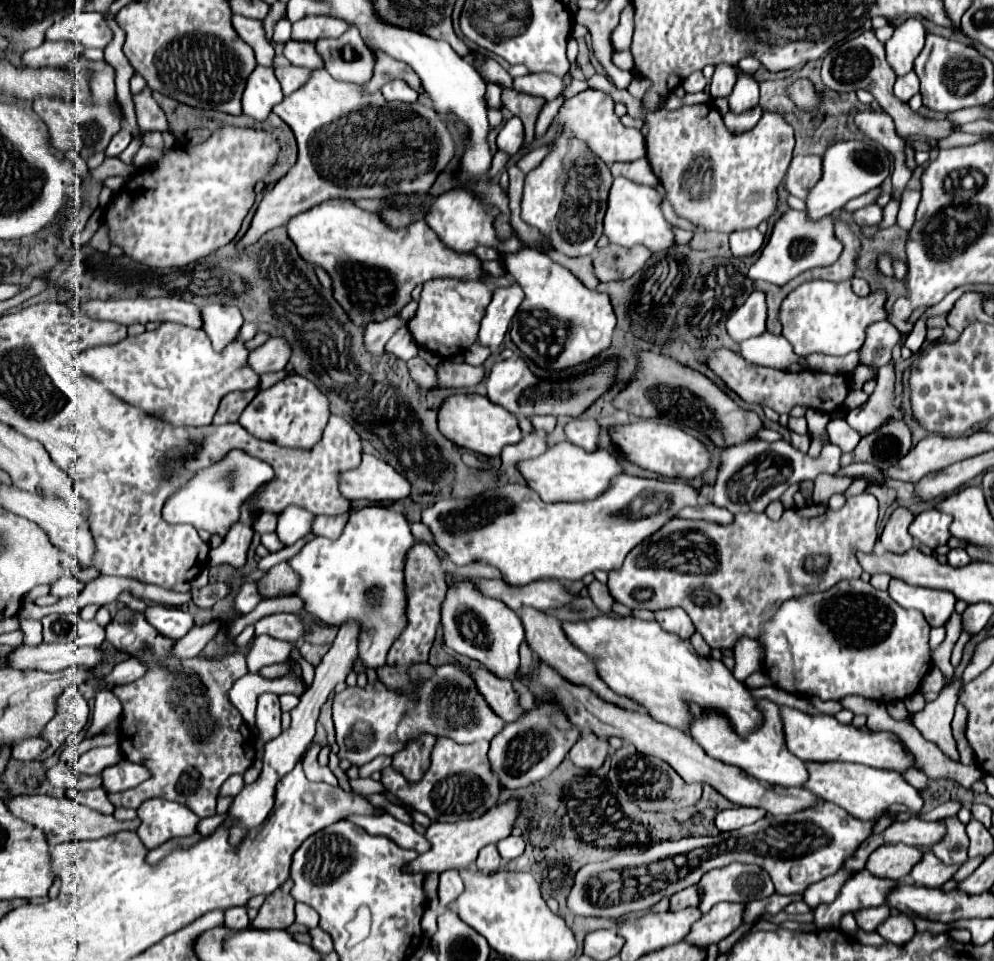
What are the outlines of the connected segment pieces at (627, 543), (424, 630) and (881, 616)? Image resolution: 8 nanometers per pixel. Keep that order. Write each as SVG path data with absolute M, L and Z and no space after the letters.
M625 473L619 475L619 479L615 479L615 483L611 483L605 495L599 495L599 499L571 501L571 503L545 503L529 487L503 481L495 489L489 489L475 499L439 501L423 511L421 521L429 525L431 533L435 535L435 543L449 555L449 559L455 565L485 561L497 567L509 585L527 585L537 579L577 581L597 569L603 571L619 569L623 565L623 559L635 545L639 545L643 539L659 531L669 519L677 517L683 507L697 507L699 505L697 499L699 491L691 483L645 479Z
M415 543L415 547L407 553L405 585L407 585L407 621L409 621L409 625L399 635L399 639L391 645L389 655L387 655L389 665L423 663L423 661L427 661L429 649L433 645L435 631L437 631L439 619L441 619L439 607L441 607L443 597L445 597L447 583L443 579L443 565L431 547L427 547L423 543Z
M849 579L837 583L829 591L785 601L777 615L763 625L759 643L765 647L765 667L769 677L777 687L789 693L809 693L823 701L861 695L865 699L883 699L883 703L889 703L907 699L919 691L921 679L931 667L929 629L923 613L899 607L887 591L877 591L861 579Z

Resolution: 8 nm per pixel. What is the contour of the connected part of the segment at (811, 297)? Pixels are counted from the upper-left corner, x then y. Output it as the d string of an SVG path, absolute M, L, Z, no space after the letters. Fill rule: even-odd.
M851 279L847 281L809 281L791 291L781 307L781 325L783 335L793 345L795 353L805 357L809 353L827 353L827 355L847 355L861 349L865 339L865 329L881 319L887 319L885 311L887 291L877 289L867 297L859 297L851 291Z

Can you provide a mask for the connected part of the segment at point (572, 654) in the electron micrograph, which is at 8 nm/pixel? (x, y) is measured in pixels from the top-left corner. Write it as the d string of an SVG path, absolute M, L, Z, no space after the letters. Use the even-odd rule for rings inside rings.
M525 607L523 611L517 611L517 615L519 615L519 619L521 619L523 627L525 627L525 641L527 641L527 645L531 647L531 651L533 651L539 659L543 659L547 665L551 665L561 677L565 677L567 681L577 683L577 685L587 685L591 691L595 691L601 699L605 699L605 701L609 701L609 703L615 703L615 705L625 707L625 709L641 711L641 707L639 707L637 703L633 703L633 701L627 699L627 697L615 695L615 693L599 679L599 675L597 675L597 671L595 671L595 663L593 663L585 653L581 653L577 647L573 647L573 645L569 643L569 639L565 637L565 633L563 633L563 629L561 629L561 621L559 621L557 617L547 615L547 613L541 613L541 611L535 611L535 609L531 609L531 607Z

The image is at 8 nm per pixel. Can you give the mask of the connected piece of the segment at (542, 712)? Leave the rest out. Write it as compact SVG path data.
M537 701L539 709L529 711L523 719L505 725L505 729L495 735L489 749L491 771L499 777L501 789L521 789L529 787L549 773L563 761L569 749L579 739L579 729L567 721L567 717L551 703Z

